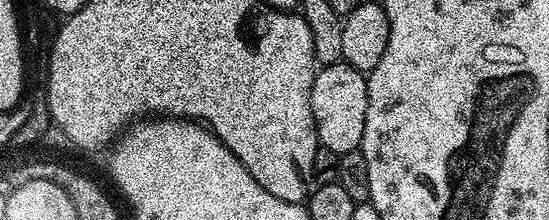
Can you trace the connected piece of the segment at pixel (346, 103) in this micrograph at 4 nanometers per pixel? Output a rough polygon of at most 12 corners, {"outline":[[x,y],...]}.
{"outline":[[337,63],[310,91],[316,139],[335,155],[359,150],[368,78]]}

